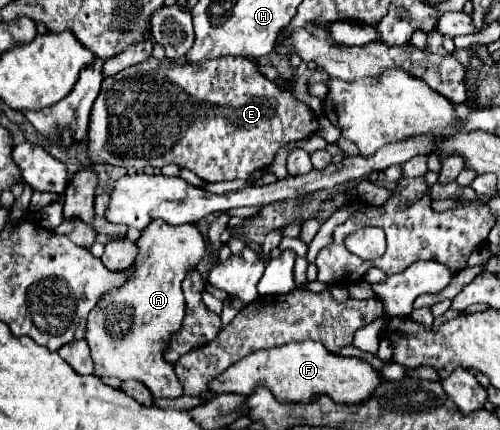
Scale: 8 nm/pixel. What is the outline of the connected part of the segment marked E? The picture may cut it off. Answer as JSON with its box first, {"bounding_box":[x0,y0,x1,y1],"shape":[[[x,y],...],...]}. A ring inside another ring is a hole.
{"bounding_box":[88,57,318,181],"shape":[[[220,57],[220,59],[210,59],[198,65],[188,63],[186,59],[178,59],[178,61],[170,61],[170,59],[148,59],[146,63],[128,67],[124,71],[120,71],[118,75],[112,75],[108,79],[102,81],[102,91],[98,95],[98,99],[94,101],[92,107],[92,115],[90,115],[90,127],[88,127],[88,151],[92,157],[92,163],[112,163],[112,165],[124,165],[124,167],[134,167],[136,171],[142,171],[144,167],[164,167],[168,163],[176,163],[180,167],[186,167],[190,171],[194,171],[200,179],[204,181],[232,181],[232,179],[250,179],[254,175],[254,171],[260,169],[268,169],[272,159],[276,157],[278,149],[284,147],[290,141],[300,141],[306,139],[310,135],[314,135],[318,131],[318,119],[314,115],[314,111],[300,99],[296,99],[296,95],[290,89],[282,89],[280,85],[268,81],[252,61],[244,59],[244,57]]]}

